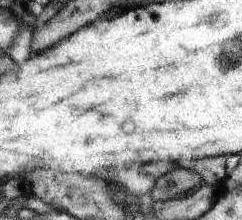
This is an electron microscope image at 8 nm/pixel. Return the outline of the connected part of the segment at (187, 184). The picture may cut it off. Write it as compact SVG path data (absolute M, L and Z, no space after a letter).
M175 169L155 180L152 186L152 197L155 200L175 199L182 192L189 193L201 184L200 176L191 169Z

